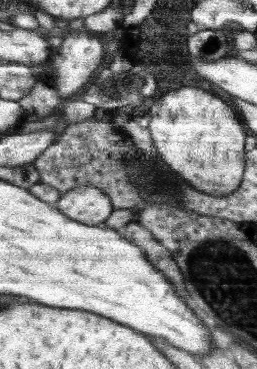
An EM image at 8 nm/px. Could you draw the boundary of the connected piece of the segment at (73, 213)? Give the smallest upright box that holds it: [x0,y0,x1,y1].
[55,185,113,226]

